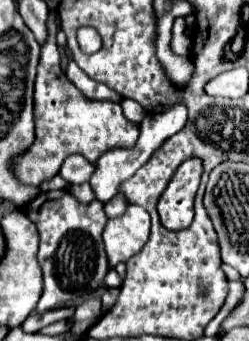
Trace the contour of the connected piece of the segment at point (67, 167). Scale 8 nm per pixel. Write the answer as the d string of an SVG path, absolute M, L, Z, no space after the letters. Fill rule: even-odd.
M70 155L64 159L60 167L60 175L70 183L70 185L80 185L86 183L88 177L92 177L92 169L96 169L92 163L88 163L82 155Z

